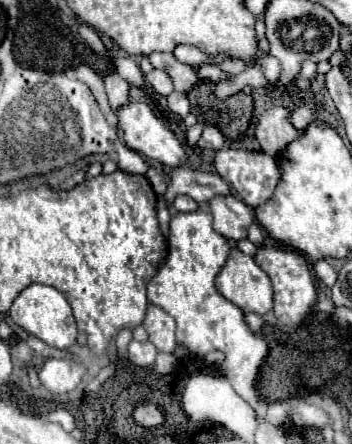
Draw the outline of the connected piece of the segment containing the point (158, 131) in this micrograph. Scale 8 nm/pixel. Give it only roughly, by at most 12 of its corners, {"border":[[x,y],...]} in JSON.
{"border":[[147,103],[121,105],[119,135],[147,159],[187,161],[173,131]]}

